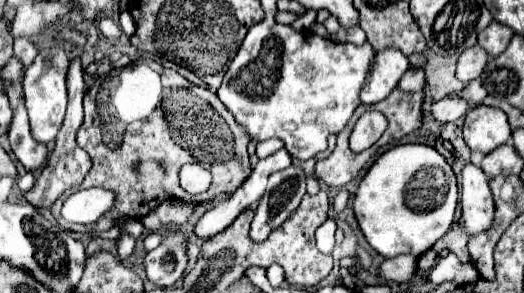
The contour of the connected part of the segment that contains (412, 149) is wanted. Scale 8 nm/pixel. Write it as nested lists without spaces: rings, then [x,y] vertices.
[[[401,144],[401,146],[389,148],[367,170],[353,198],[355,218],[359,222],[363,236],[371,244],[371,248],[375,248],[377,252],[397,252],[397,254],[381,254],[383,258],[395,258],[399,254],[421,256],[423,252],[427,252],[451,228],[455,206],[457,206],[455,174],[447,164],[447,160],[435,148],[425,144]]]

